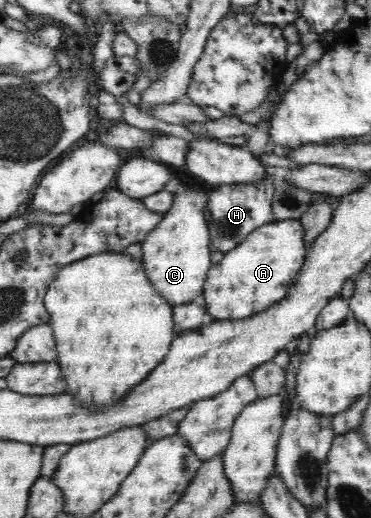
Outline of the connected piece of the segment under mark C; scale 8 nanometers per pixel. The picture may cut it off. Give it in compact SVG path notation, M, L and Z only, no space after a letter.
M202 185L189 186L183 192L175 194L173 207L141 243L145 274L157 294L173 307L201 300L205 278L212 267L209 234L211 224L208 224L204 216L205 212L209 212L206 190L207 187Z

